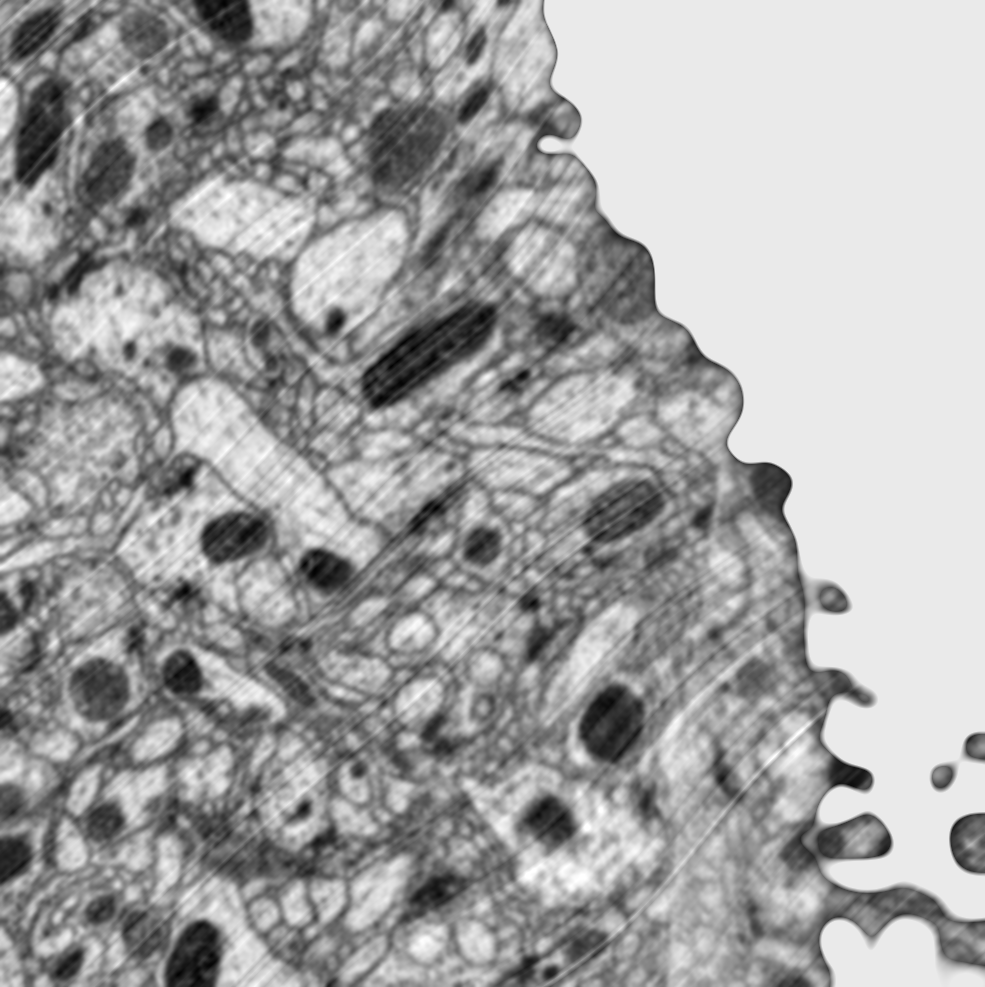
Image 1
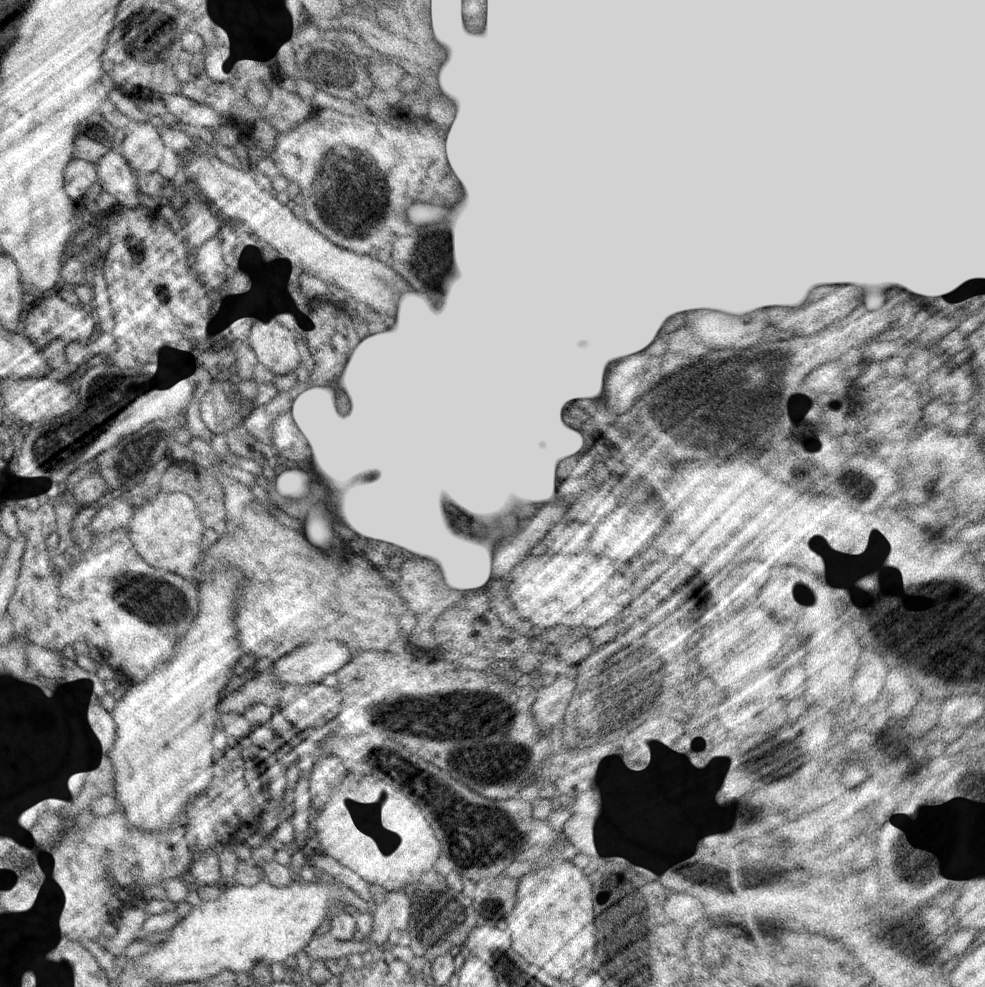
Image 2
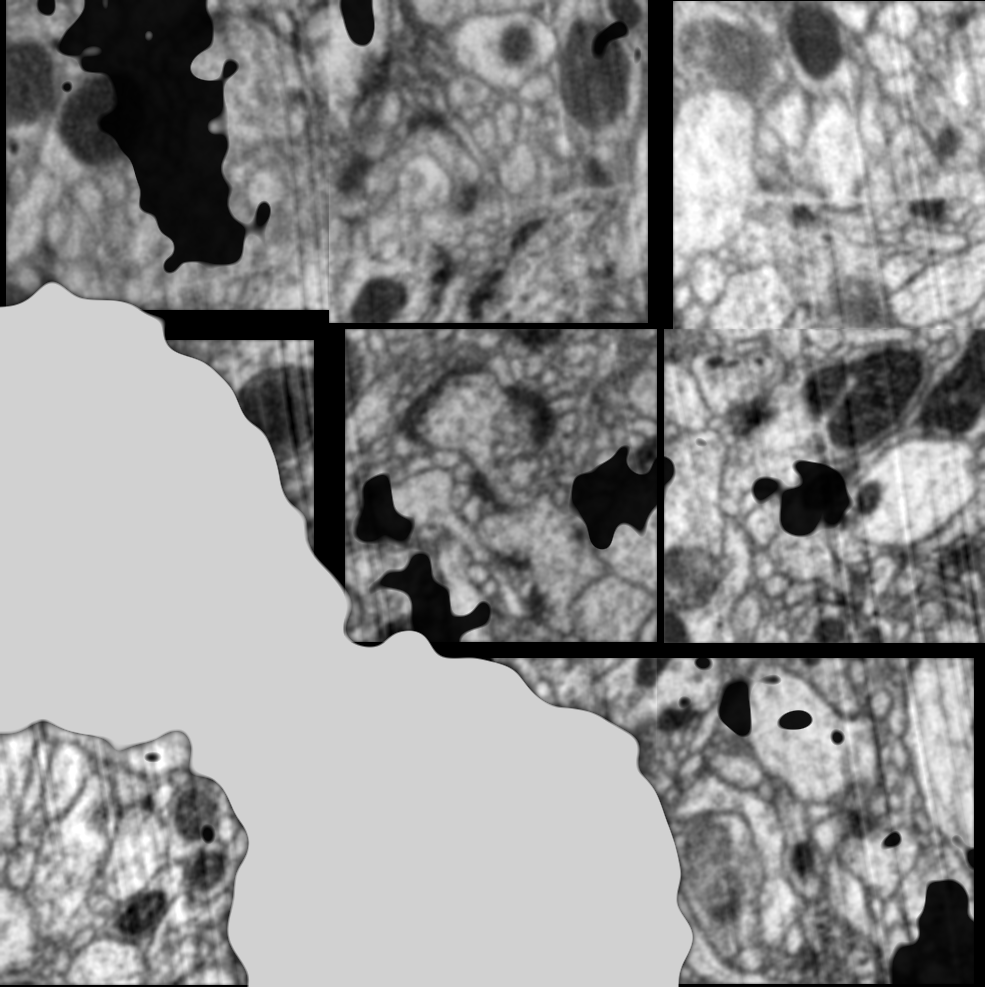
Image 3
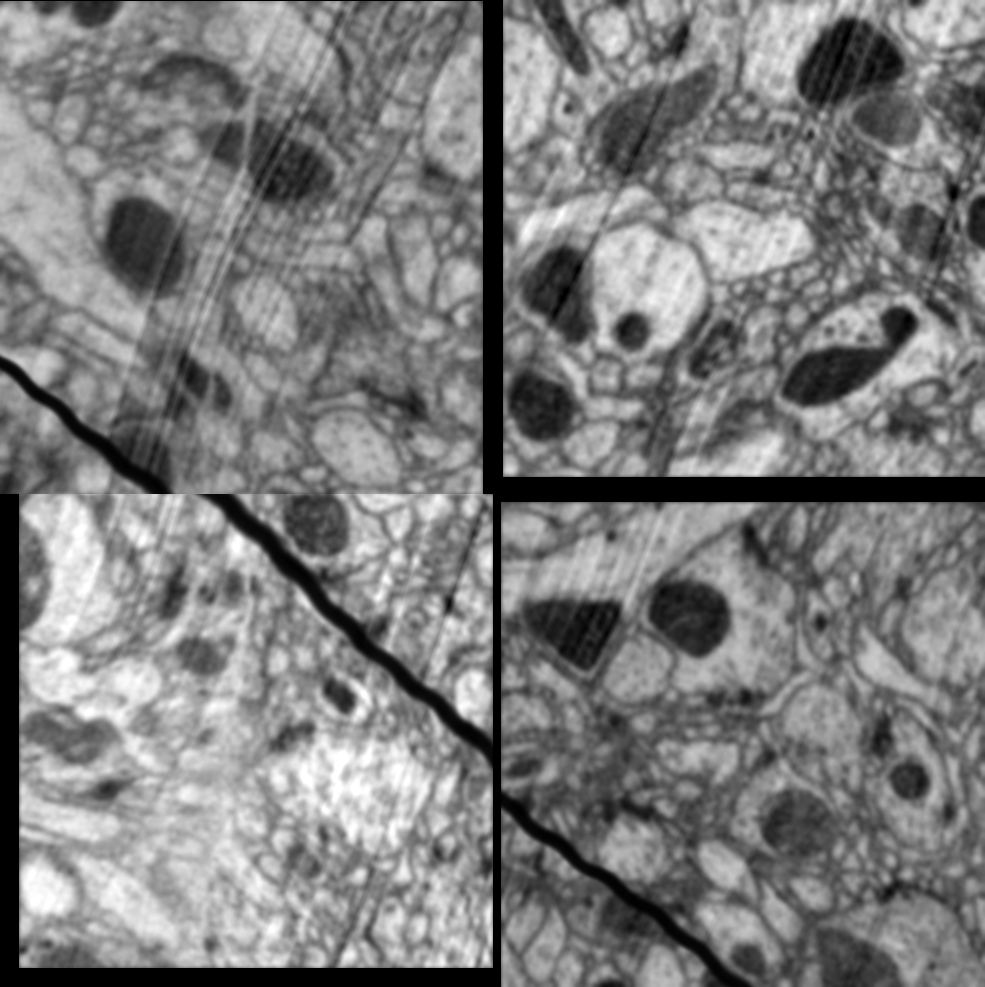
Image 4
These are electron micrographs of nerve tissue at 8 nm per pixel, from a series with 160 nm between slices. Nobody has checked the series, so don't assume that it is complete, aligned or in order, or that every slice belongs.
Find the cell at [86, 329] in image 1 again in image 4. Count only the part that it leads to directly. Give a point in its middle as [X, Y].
[865, 350]

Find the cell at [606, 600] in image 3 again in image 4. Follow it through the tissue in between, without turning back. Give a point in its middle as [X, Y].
[638, 673]

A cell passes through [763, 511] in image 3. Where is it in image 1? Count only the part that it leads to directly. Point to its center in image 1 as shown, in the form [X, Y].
[329, 409]

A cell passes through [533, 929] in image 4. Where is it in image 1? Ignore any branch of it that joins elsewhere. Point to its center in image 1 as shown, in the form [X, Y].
[328, 895]

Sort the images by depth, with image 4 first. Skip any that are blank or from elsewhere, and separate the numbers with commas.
4, 1, 2, 3

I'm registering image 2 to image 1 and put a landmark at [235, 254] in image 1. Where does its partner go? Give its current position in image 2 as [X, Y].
[254, 880]

